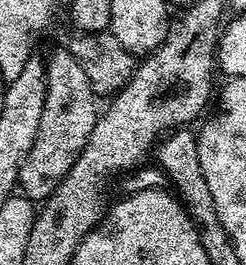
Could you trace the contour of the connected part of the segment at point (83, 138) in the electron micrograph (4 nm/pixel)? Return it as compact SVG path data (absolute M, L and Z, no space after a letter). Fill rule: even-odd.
M61 47L61 49L55 50L50 57L47 57L47 60L45 61L45 74L47 75L47 101L43 103L43 115L39 119L39 131L35 135L35 143L31 143L31 151L27 151L27 155L21 161L19 175L17 176L17 183L20 192L34 203L41 203L48 199L48 197L57 190L59 183L67 175L67 171L71 171L71 167L75 167L75 159L79 159L79 155L83 151L83 147L87 147L87 139L91 135L91 131L95 127L95 123L99 116L99 105L97 109L97 101L99 101L98 94L93 92L91 79L87 79L87 74L84 73L83 67L79 67L79 59L75 59L75 55L71 55L68 48Z

